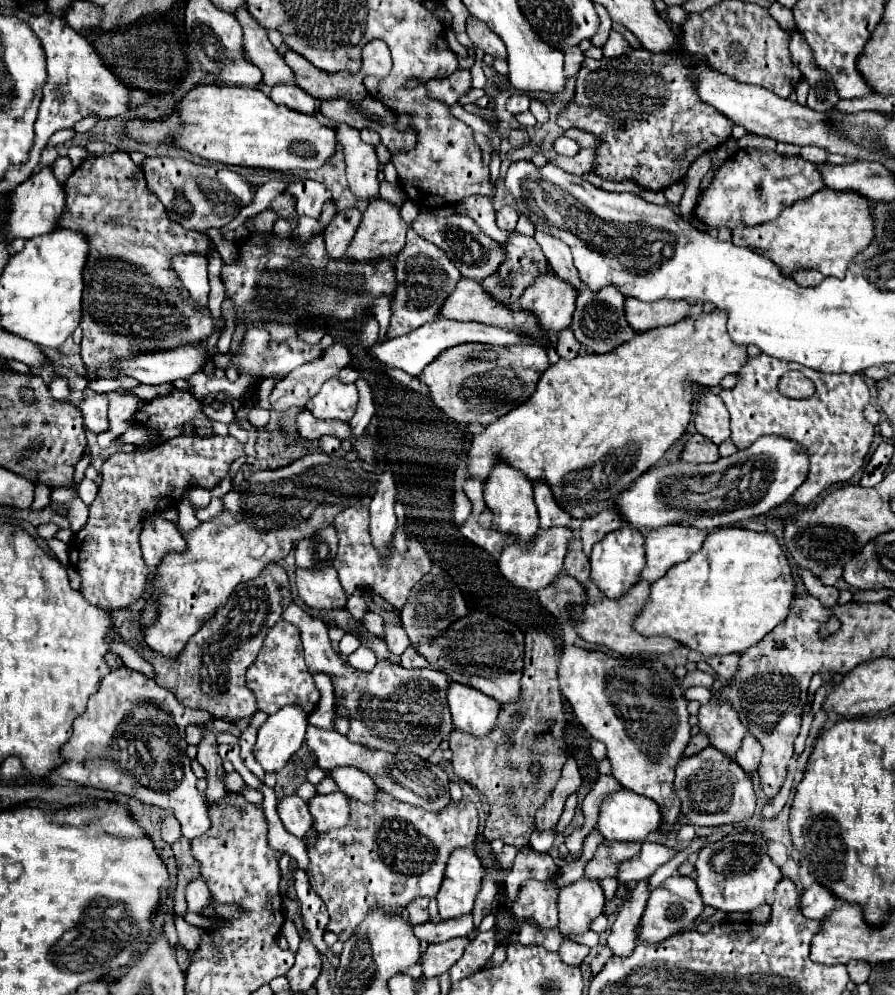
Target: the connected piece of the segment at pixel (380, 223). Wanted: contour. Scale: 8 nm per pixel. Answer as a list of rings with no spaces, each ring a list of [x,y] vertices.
[[[378,197],[374,201],[370,201],[370,205],[366,207],[362,223],[360,223],[350,247],[346,249],[346,257],[356,259],[356,261],[368,261],[368,259],[378,259],[378,257],[398,255],[406,245],[406,231],[408,231],[408,225],[404,223],[404,219],[400,215],[400,205],[394,205],[394,203]]]

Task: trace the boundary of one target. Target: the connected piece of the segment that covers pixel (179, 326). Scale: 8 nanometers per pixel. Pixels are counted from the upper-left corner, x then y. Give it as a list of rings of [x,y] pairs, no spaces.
[[[116,151],[108,157],[86,157],[86,161],[70,175],[70,179],[64,183],[64,191],[66,191],[66,209],[58,221],[58,227],[68,227],[68,229],[76,229],[88,235],[90,239],[90,257],[84,269],[84,295],[82,295],[82,321],[80,327],[84,331],[82,337],[82,361],[86,365],[86,369],[98,369],[98,365],[106,365],[106,361],[110,361],[110,357],[132,357],[134,353],[154,353],[154,349],[176,349],[176,347],[186,347],[186,345],[196,345],[198,341],[208,341],[214,333],[222,333],[226,327],[224,317],[220,317],[218,321],[212,319],[210,309],[198,309],[198,305],[194,305],[194,301],[190,301],[190,295],[182,289],[182,281],[178,281],[178,277],[174,277],[174,271],[170,269],[170,259],[178,257],[178,253],[202,253],[208,255],[212,249],[212,241],[208,235],[198,233],[198,231],[188,231],[182,225],[178,225],[176,221],[172,221],[168,217],[166,207],[158,201],[158,197],[154,197],[154,193],[150,193],[146,179],[142,177],[142,169],[138,165],[132,163],[130,155],[126,151]]]

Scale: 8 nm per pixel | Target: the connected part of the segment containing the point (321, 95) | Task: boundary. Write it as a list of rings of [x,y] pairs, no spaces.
[[[286,51],[284,59],[296,75],[296,85],[320,101],[334,99],[334,97],[342,97],[348,101],[362,101],[368,95],[362,83],[364,77],[360,73],[356,75],[346,71],[326,73],[316,69],[312,63],[308,63],[302,55],[294,51]]]

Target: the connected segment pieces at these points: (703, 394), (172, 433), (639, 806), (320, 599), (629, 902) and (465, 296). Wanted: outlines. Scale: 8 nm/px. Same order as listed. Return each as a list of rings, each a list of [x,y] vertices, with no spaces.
[[[686,381],[684,385],[686,389],[692,391],[696,401],[696,417],[694,417],[696,431],[714,441],[716,445],[720,445],[724,439],[730,437],[728,409],[724,407],[722,399],[716,393],[712,393],[712,389],[694,385],[692,381]]]
[[[176,389],[172,395],[152,399],[142,411],[136,413],[136,421],[158,431],[162,439],[172,439],[182,433],[182,425],[192,423],[196,435],[212,435],[212,423],[202,415],[200,401],[190,391]]]
[[[622,789],[604,799],[600,807],[598,829],[604,839],[644,841],[662,829],[662,809],[630,789]]]
[[[334,567],[330,569],[296,569],[296,587],[300,599],[318,611],[336,611],[344,609],[348,603],[346,593],[338,581]]]
[[[638,881],[636,889],[632,889],[632,893],[626,897],[620,913],[616,915],[610,937],[606,939],[614,957],[626,957],[638,945],[638,925],[642,921],[648,897],[648,881]]]
[[[462,277],[458,281],[454,293],[444,301],[442,309],[438,311],[438,317],[442,317],[442,319],[458,319],[458,321],[476,321],[476,323],[484,323],[484,325],[504,327],[504,329],[510,329],[510,331],[520,331],[520,333],[526,333],[528,337],[532,337],[538,343],[542,343],[542,339],[548,337],[546,331],[538,329],[538,321],[536,321],[534,315],[530,315],[530,313],[526,313],[522,309],[516,309],[516,313],[510,311],[502,303],[494,301],[488,293],[484,293],[480,283],[476,283],[474,279],[466,279],[466,277]]]

